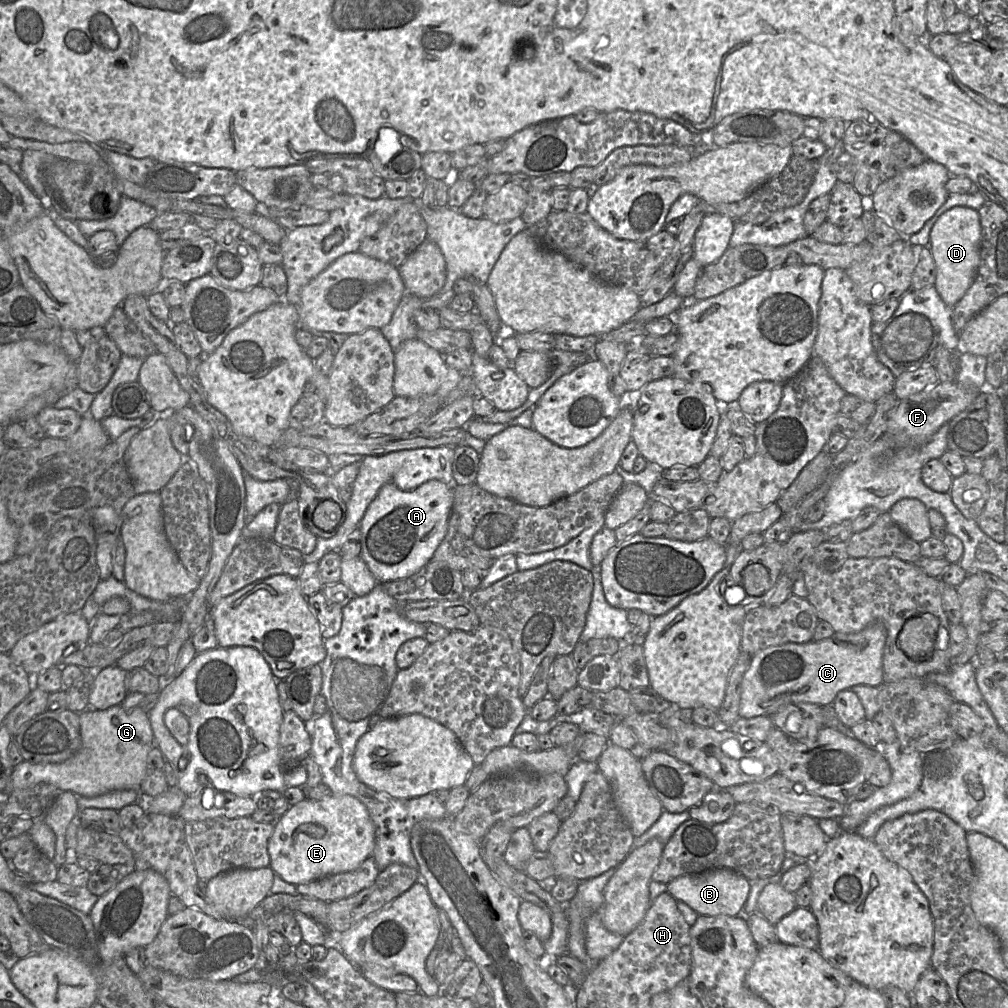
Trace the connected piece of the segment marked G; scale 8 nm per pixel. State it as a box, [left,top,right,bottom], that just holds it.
[8,705,155,797]

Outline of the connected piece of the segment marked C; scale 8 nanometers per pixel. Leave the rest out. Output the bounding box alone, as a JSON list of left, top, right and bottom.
[739,623,886,716]

